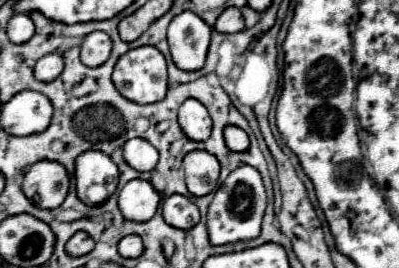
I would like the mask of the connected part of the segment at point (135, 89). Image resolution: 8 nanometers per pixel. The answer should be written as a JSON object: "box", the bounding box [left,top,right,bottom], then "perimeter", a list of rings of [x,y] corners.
{"box":[112,46,168,104],"perimeter":[[[154,46],[128,50],[124,56],[120,56],[112,82],[124,98],[136,104],[160,102],[164,100],[168,86],[166,58]]]}

